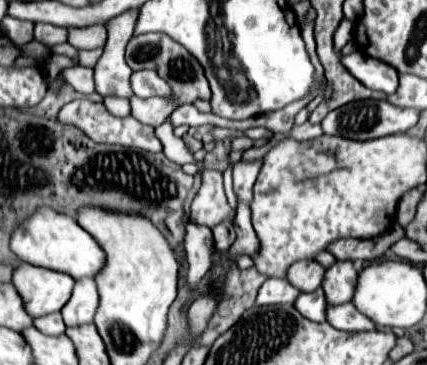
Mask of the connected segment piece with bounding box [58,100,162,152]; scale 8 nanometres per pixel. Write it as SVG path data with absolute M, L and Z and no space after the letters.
M72 100L68 102L60 112L58 112L58 120L64 124L72 124L76 128L80 128L88 138L92 138L94 142L104 142L104 144L120 144L120 146L134 146L134 148L144 148L150 152L160 152L162 144L154 134L152 126L140 124L136 122L136 118L128 116L128 118L116 118L112 116L106 106L102 102L92 102L92 100Z

